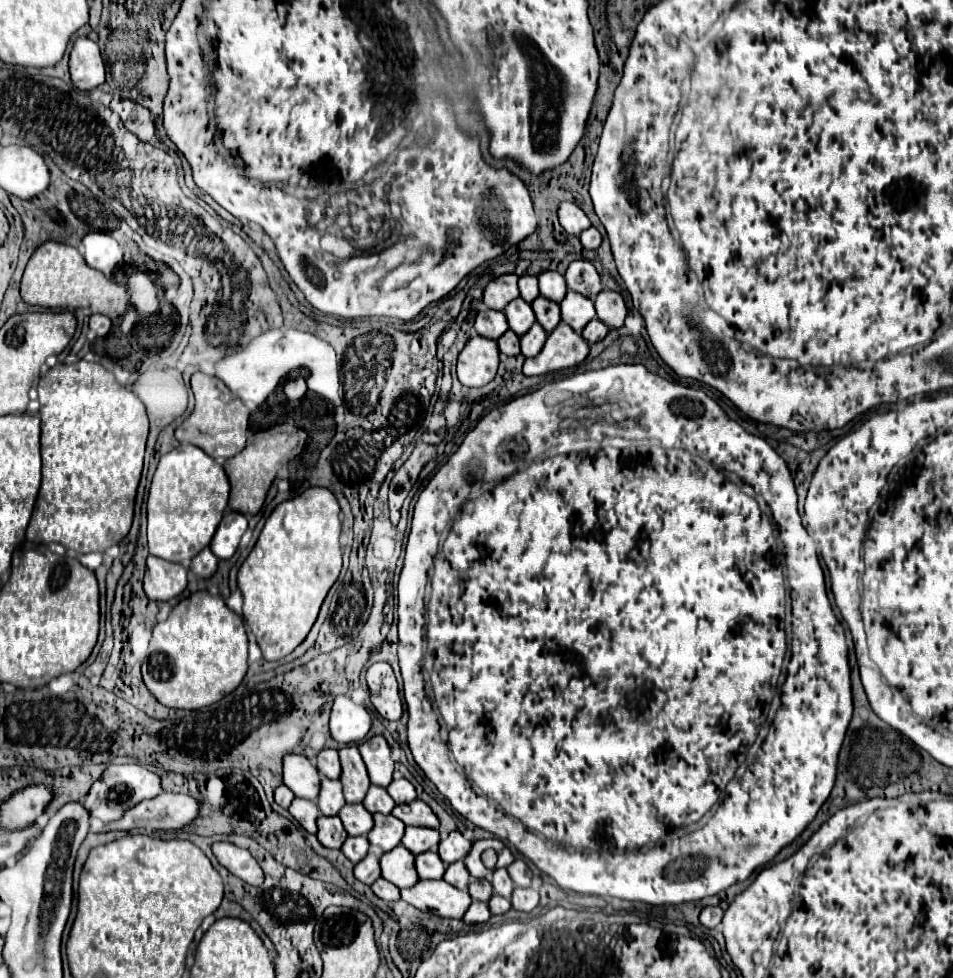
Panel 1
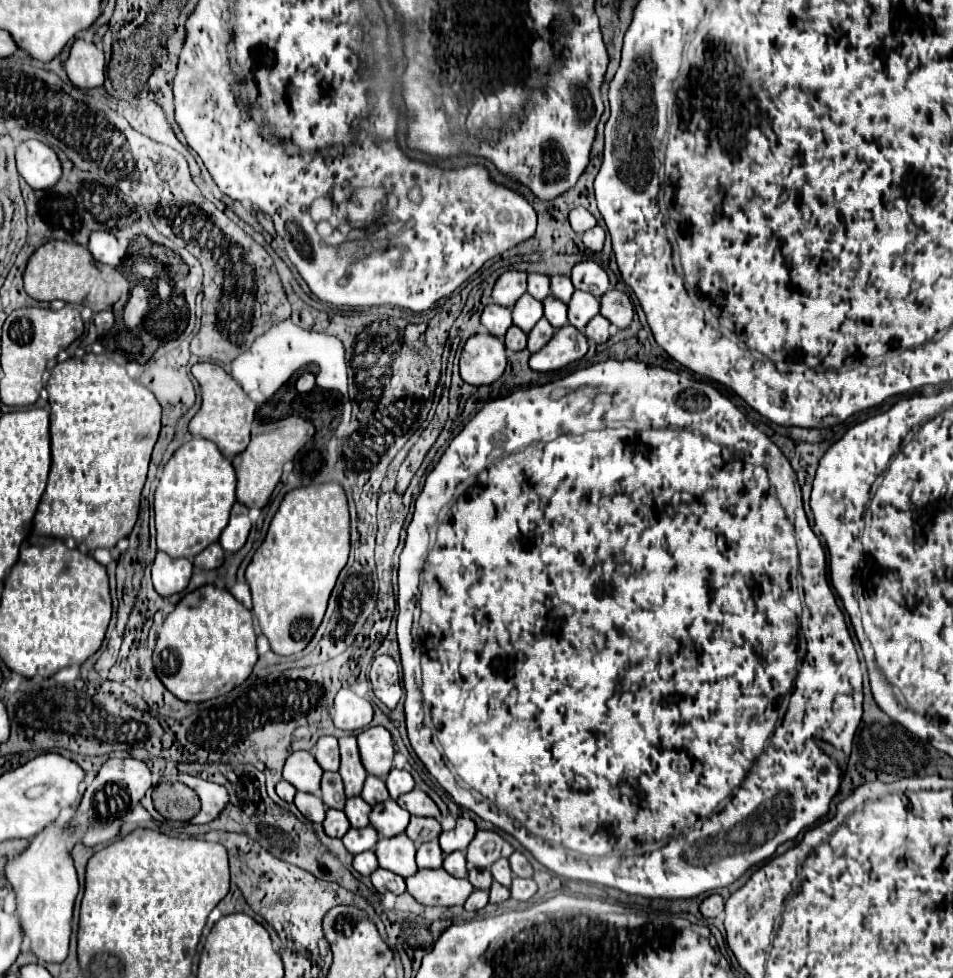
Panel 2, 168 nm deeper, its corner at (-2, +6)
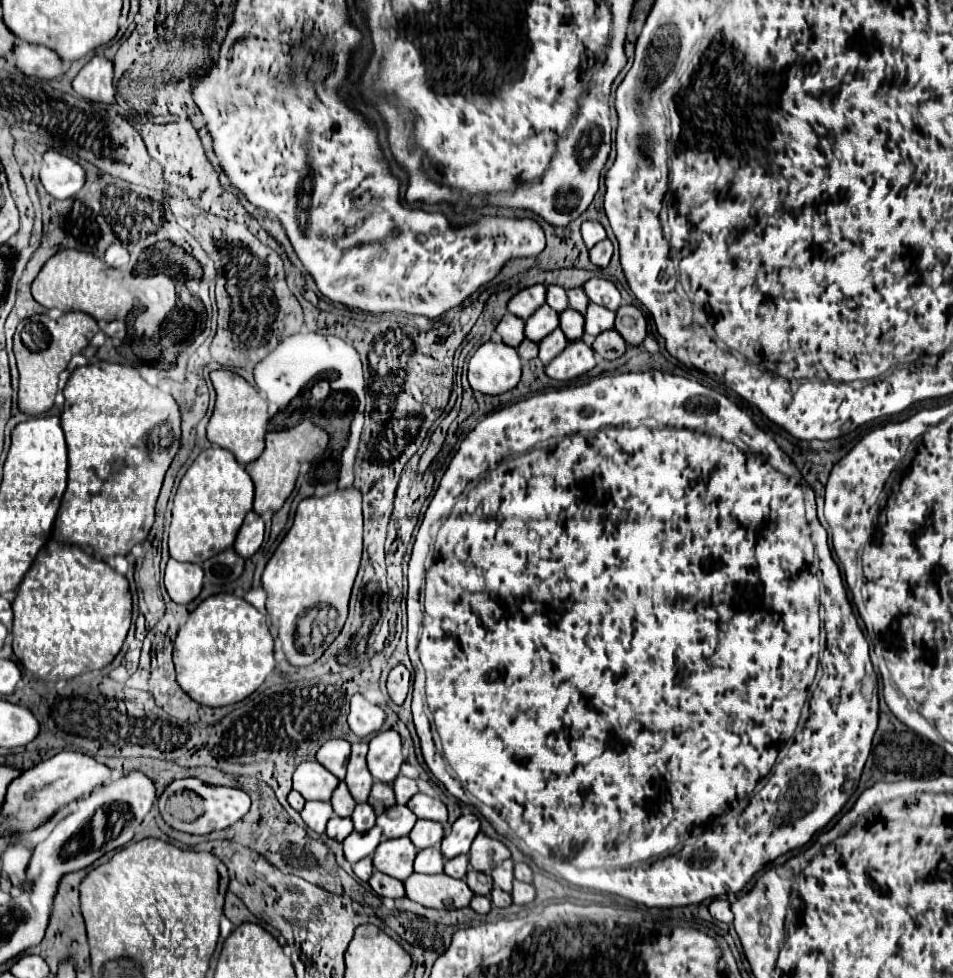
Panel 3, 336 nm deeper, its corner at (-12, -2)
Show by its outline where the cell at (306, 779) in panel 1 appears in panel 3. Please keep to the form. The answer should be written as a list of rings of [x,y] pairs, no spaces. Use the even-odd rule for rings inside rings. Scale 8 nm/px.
[[[303,762],[293,774],[293,790],[301,792],[305,800],[329,800],[339,780],[319,762]]]

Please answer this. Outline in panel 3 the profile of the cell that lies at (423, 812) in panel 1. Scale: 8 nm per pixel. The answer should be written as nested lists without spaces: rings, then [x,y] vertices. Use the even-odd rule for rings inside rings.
[[[415,794],[409,802],[407,802],[409,810],[417,816],[417,818],[427,818],[427,820],[435,820],[439,824],[447,822],[447,806],[433,796],[427,794]]]

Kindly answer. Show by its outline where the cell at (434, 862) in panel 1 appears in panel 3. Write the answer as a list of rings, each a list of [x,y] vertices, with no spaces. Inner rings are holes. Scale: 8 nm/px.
[[[431,846],[431,848],[425,848],[425,850],[417,852],[415,872],[441,874],[443,872],[443,864],[445,864],[445,858],[441,854],[441,848],[439,846]]]

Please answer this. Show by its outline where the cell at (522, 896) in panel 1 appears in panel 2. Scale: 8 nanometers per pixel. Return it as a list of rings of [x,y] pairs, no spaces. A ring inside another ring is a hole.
[[[513,876],[513,884],[511,884],[511,898],[519,900],[519,902],[527,902],[535,892],[537,892],[537,884],[535,884],[535,880]]]

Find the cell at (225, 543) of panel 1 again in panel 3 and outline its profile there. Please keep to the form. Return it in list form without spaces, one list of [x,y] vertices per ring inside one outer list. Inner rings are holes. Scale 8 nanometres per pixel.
[[[249,512],[233,546],[237,554],[241,554],[241,558],[251,558],[261,548],[263,536],[265,536],[265,526],[261,516],[255,512]]]

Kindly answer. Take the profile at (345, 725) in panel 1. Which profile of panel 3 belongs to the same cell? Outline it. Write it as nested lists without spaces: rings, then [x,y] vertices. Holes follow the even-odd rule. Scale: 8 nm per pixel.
[[[355,694],[351,698],[351,710],[349,710],[349,728],[359,738],[367,738],[371,734],[377,734],[383,726],[385,712],[377,706],[367,702],[361,694]]]

